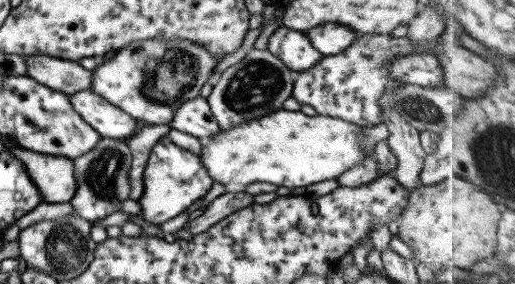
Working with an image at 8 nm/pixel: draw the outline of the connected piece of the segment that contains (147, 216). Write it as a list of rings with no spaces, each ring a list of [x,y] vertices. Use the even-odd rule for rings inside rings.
[[[167,135],[161,136],[151,147],[142,175],[143,194],[137,201],[140,216],[143,221],[156,226],[183,213],[191,204],[203,198],[213,184],[199,157],[171,143]]]

